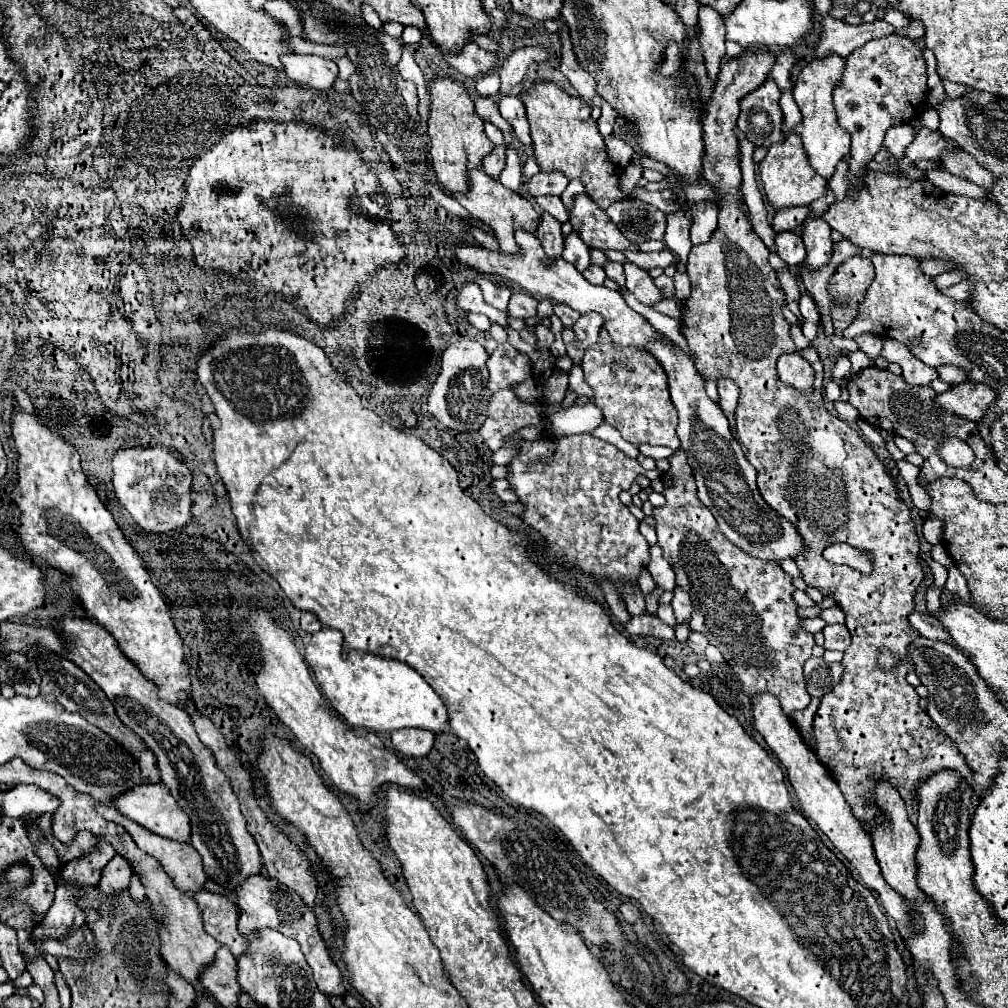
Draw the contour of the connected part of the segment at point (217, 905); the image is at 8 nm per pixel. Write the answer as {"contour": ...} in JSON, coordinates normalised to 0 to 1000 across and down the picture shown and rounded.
{"contour":[[[196,885],[192,893],[200,901],[202,921],[210,927],[218,937],[226,938],[232,950],[238,950],[246,942],[246,933],[236,925],[236,901],[226,895],[226,891],[210,885]]]}

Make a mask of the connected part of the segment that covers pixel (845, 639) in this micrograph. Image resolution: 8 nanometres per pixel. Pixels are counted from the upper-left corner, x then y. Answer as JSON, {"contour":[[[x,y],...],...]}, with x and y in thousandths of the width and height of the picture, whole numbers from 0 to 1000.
{"contour":[[[825,619],[817,623],[817,643],[819,645],[839,645],[843,641],[843,627],[837,619]]]}

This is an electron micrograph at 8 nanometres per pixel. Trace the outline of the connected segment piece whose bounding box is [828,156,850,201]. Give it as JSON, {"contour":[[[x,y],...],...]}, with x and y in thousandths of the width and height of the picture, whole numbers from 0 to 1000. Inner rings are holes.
{"contour":[[[839,155],[835,161],[831,162],[827,175],[821,180],[821,184],[827,191],[829,199],[835,198],[841,188],[841,163],[839,163],[841,157],[843,157],[843,155]]]}

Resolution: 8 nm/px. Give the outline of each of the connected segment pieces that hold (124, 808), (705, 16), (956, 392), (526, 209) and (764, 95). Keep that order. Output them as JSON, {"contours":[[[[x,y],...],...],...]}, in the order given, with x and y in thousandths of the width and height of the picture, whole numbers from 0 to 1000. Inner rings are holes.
{"contours":[[[[163,776],[157,778],[149,778],[149,780],[137,780],[133,784],[129,784],[127,788],[121,788],[119,792],[115,792],[115,802],[131,812],[133,815],[145,819],[147,823],[151,823],[157,829],[175,833],[175,835],[188,835],[188,812],[187,808],[175,798],[175,794],[171,792],[169,784],[163,780]]],[[[694,6],[692,20],[694,20],[692,26],[696,28],[696,34],[694,34],[696,52],[694,54],[698,56],[698,63],[702,67],[704,77],[710,79],[714,63],[716,63],[716,60],[720,56],[720,48],[718,48],[720,28],[718,28],[716,18],[702,6]]],[[[956,379],[942,385],[937,391],[931,391],[927,399],[942,411],[954,413],[962,419],[970,419],[976,413],[978,405],[986,399],[986,395],[988,395],[988,389],[982,383]]],[[[476,167],[474,169],[466,169],[466,188],[464,192],[448,192],[470,216],[478,218],[482,224],[486,224],[494,236],[494,242],[498,246],[498,250],[512,250],[514,242],[510,238],[510,228],[518,226],[522,230],[532,232],[532,226],[536,222],[536,214],[530,208],[530,204],[526,202],[526,198],[522,198],[520,194],[516,194],[510,188],[504,188],[502,185],[498,185],[496,181],[484,177]]],[[[762,77],[758,85],[754,85],[754,89],[748,89],[748,93],[736,97],[732,127],[748,145],[764,147],[770,141],[778,141],[778,119],[772,99],[774,89],[766,77]]]]}

